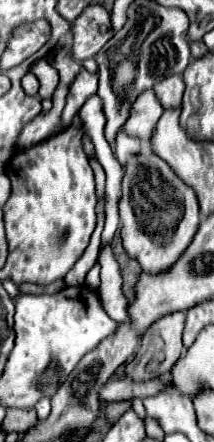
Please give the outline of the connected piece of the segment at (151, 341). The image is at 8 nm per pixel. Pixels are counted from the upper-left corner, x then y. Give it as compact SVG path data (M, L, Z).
M185 311L171 313L155 321L143 335L141 347L133 361L125 367L125 377L129 381L149 381L167 375L171 367L183 355L181 333L185 327Z

